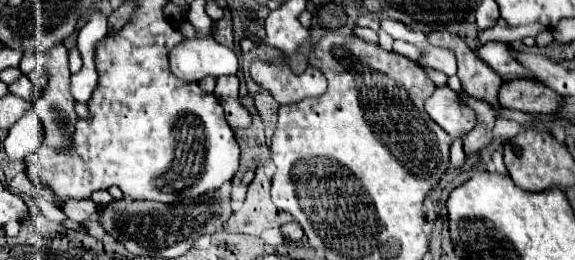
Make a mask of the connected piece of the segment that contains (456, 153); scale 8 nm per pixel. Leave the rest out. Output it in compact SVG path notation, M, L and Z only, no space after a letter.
M455 138L453 144L451 144L451 164L455 168L461 168L465 164L465 152L463 152L463 146L461 146L461 138Z

